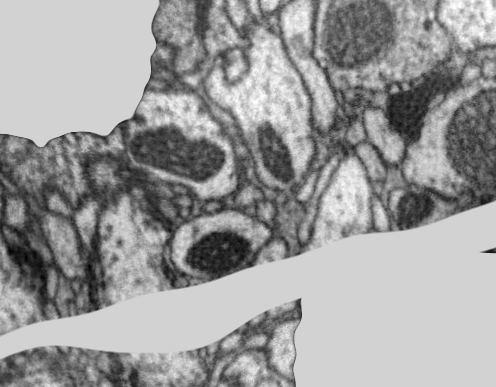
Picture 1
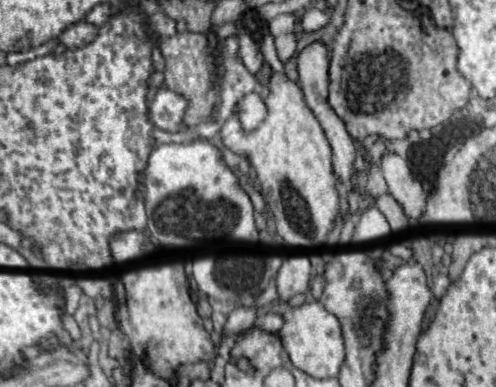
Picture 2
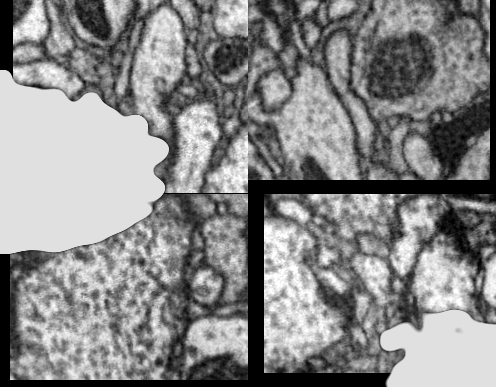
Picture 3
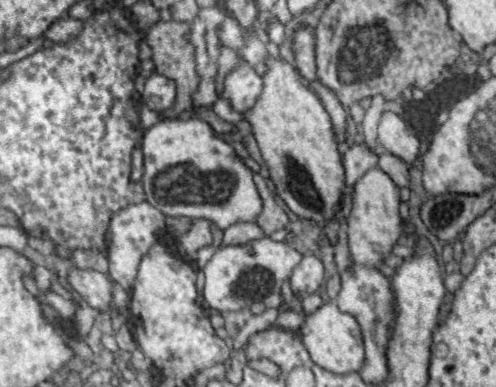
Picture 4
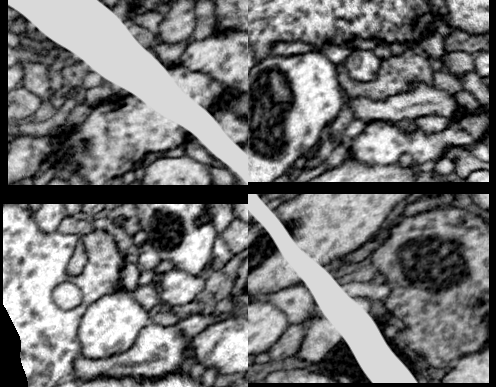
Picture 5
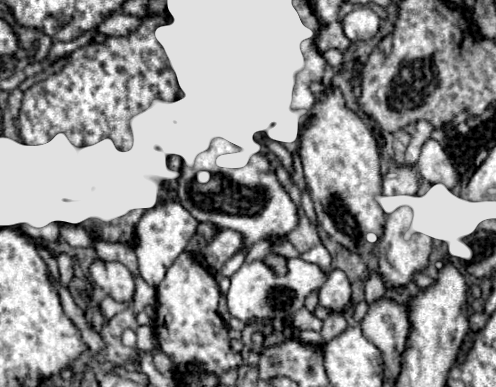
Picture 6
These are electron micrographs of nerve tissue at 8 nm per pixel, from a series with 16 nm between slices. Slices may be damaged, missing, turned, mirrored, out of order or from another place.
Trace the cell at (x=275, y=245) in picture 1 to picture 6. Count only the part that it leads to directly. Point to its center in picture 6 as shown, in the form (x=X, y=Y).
(x=335, y=295)

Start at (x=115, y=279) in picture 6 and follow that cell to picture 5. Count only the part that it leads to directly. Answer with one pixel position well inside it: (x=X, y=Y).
(x=181, y=20)

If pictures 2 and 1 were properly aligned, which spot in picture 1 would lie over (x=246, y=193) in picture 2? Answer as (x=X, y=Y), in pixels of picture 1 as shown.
(x=229, y=141)

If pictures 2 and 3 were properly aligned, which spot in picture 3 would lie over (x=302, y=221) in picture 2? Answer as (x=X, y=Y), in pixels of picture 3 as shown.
(x=94, y=17)

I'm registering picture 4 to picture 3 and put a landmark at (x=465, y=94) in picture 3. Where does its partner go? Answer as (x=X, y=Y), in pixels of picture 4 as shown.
(x=434, y=70)

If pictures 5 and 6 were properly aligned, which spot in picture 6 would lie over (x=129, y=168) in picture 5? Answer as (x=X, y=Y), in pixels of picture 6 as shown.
(x=228, y=331)

